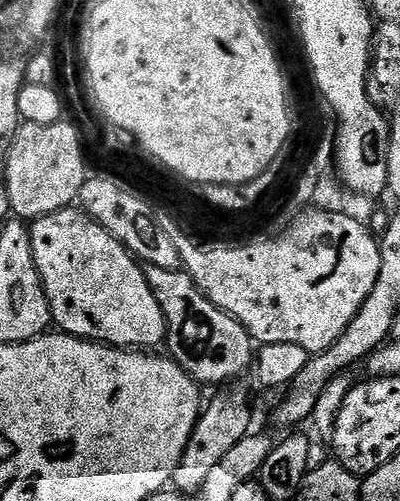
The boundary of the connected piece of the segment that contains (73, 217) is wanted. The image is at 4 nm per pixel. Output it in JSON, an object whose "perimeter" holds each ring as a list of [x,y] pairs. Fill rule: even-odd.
{"perimeter":[[[72,206],[62,208],[53,214],[45,214],[41,218],[37,218],[31,225],[31,245],[33,246],[33,258],[37,262],[37,270],[41,274],[41,282],[45,294],[49,298],[49,306],[51,307],[51,318],[56,325],[60,324],[62,331],[69,336],[82,336],[85,340],[94,340],[101,344],[109,344],[113,348],[126,348],[128,350],[155,350],[155,348],[164,343],[167,338],[167,323],[165,322],[165,314],[161,314],[161,306],[157,306],[157,298],[153,298],[153,290],[147,281],[146,271],[141,267],[140,261],[132,256],[127,248],[117,238],[110,236],[99,223],[88,216],[86,212],[78,207]]]}

